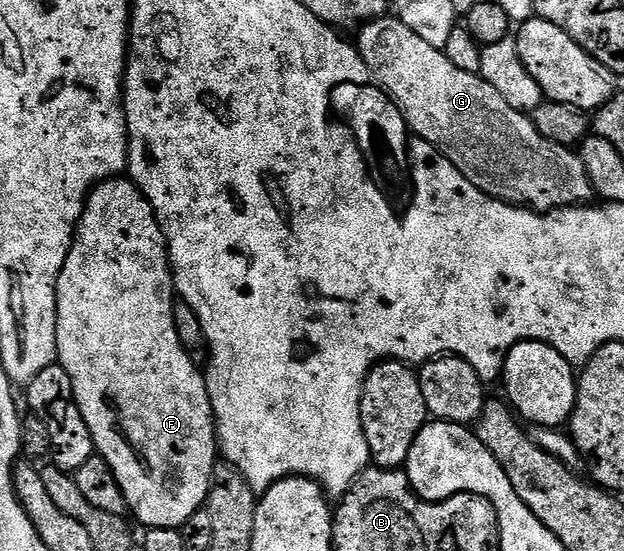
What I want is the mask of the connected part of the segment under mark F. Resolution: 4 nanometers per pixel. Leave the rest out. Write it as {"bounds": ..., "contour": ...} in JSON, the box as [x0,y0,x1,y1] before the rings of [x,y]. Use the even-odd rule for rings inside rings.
{"bounds":[56,179,218,530],"contour":[[[128,179],[101,181],[84,203],[84,214],[76,224],[76,236],[66,255],[66,263],[58,275],[56,284],[56,356],[58,364],[70,375],[72,394],[76,400],[78,411],[82,411],[82,419],[86,419],[86,427],[90,427],[92,444],[95,452],[106,463],[110,463],[110,471],[114,471],[114,479],[118,479],[118,487],[122,487],[124,498],[128,504],[128,513],[136,516],[144,524],[145,530],[166,527],[180,529],[195,513],[205,508],[208,493],[212,490],[212,472],[218,464],[218,446],[216,444],[216,422],[212,419],[210,395],[205,374],[186,355],[182,343],[178,343],[178,331],[174,327],[174,286],[172,283],[172,267],[168,263],[168,242],[164,240],[164,232],[152,210],[152,204],[141,195],[140,190]]]}

